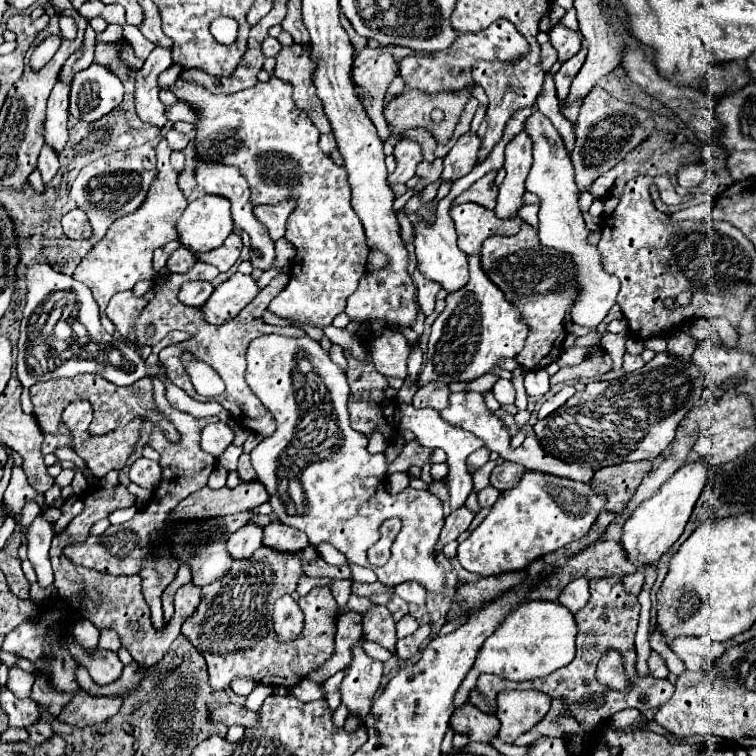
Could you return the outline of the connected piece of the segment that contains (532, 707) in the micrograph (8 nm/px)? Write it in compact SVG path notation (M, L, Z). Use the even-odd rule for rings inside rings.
M511 690L497 694L497 718L501 720L499 738L513 744L521 734L539 724L551 708L551 700L539 690Z

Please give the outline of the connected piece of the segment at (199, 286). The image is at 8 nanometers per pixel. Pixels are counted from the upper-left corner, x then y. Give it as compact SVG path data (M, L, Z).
M185 282L179 290L179 298L185 306L203 306L211 296L213 286L209 282Z

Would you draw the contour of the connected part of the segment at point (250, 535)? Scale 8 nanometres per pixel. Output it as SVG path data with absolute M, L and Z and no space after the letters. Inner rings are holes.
M247 524L227 538L227 548L233 560L251 558L251 554L261 546L263 528L257 524Z

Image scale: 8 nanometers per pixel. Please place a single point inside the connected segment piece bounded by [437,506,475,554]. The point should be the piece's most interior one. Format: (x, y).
(459, 521)

